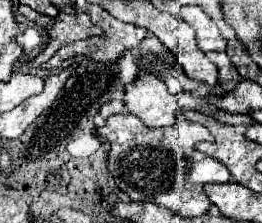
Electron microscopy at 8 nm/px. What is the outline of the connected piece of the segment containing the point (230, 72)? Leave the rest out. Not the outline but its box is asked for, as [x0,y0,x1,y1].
[202,37,239,91]

